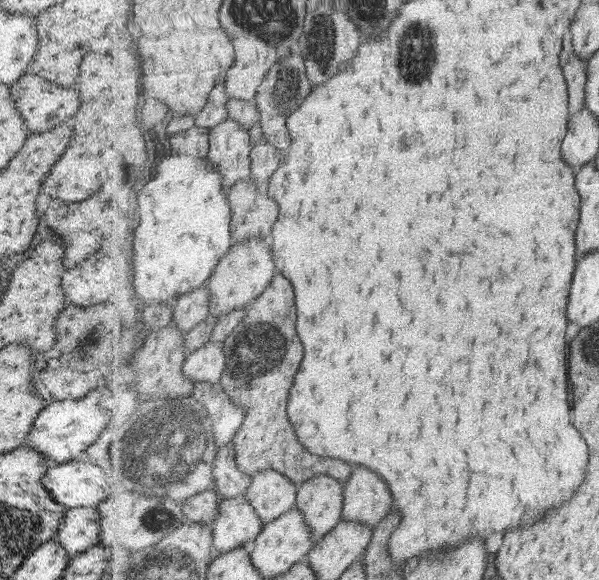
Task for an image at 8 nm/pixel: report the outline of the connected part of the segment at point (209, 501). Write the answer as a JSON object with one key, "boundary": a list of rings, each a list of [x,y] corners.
{"boundary":[[[214,487],[182,502],[183,514],[189,518],[190,522],[205,523],[211,527],[219,515],[221,502],[221,494]]]}

